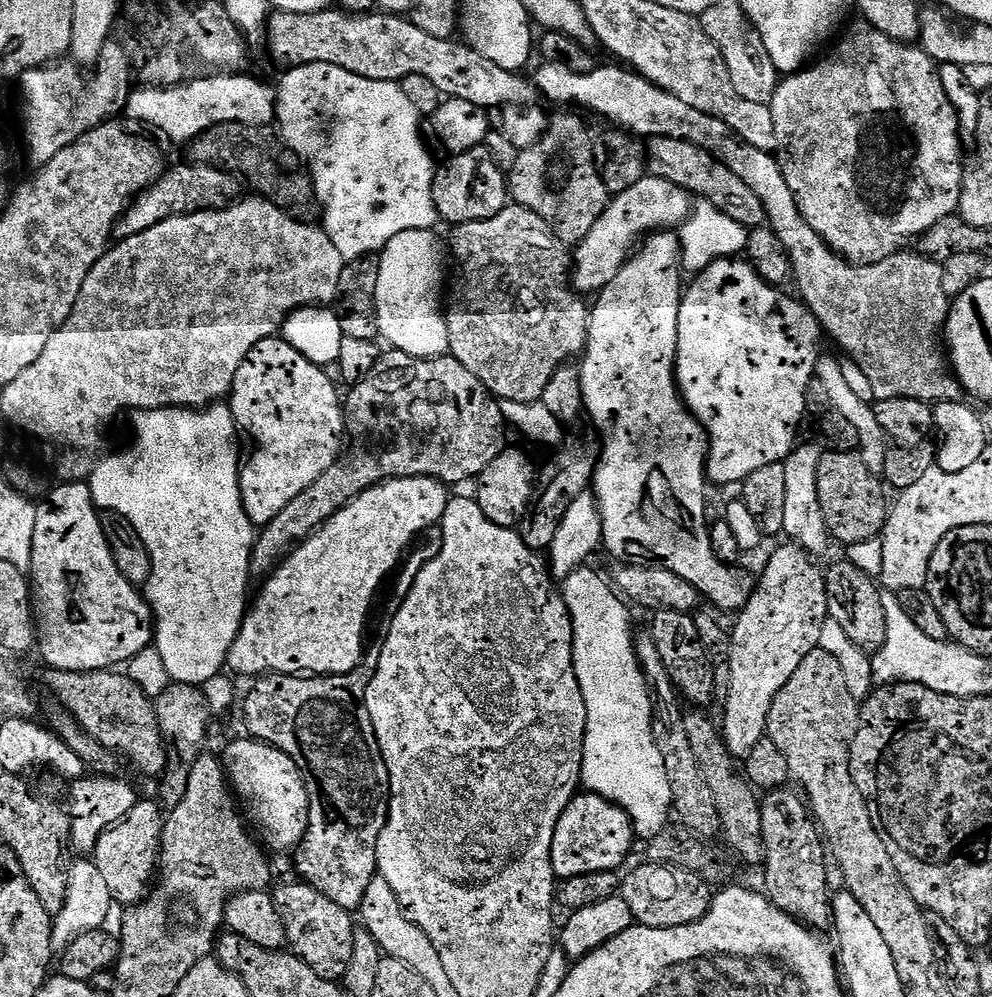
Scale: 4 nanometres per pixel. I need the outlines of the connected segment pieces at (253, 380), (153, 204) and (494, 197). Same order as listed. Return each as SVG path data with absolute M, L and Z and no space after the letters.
M273 338L258 342L258 346L246 354L242 366L238 366L238 374L234 374L230 407L236 427L243 435L245 432L256 447L256 453L243 461L240 470L242 506L253 526L263 526L278 518L284 507L294 502L298 494L314 486L314 482L318 482L318 478L322 478L342 454L346 444L342 396L336 393L337 381L332 381L324 372L327 371L321 365L298 354L298 350L283 338Z
M202 163L182 164L169 167L150 187L144 188L125 208L112 231L112 240L119 242L135 234L145 233L170 217L185 216L190 213L216 211L235 203L244 190L240 178L223 168Z
M484 146L465 152L457 152L447 157L445 164L441 163L436 170L434 186L434 202L436 215L448 226L478 222L486 218L494 218L510 203L508 181L502 170L494 164L494 160Z

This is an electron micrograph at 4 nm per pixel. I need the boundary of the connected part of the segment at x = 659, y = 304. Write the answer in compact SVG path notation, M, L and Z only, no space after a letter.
M661 230L655 231L639 245L638 251L625 262L618 272L618 276L612 282L601 289L595 297L596 305L593 303L590 308L590 319L588 322L588 347L583 353L582 361L579 365L581 376L581 390L584 395L584 409L587 419L590 418L600 427L600 432L604 435L602 439L602 451L600 463L596 466L596 479L594 481L594 495L596 504L600 507L600 517L602 518L602 534L604 535L602 544L616 562L639 562L645 566L659 566L678 574L678 578L686 578L697 588L701 597L713 604L713 609L721 608L724 612L739 613L740 609L746 606L746 602L752 597L754 587L754 576L748 572L743 572L743 567L733 566L722 562L718 554L710 546L710 519L704 513L704 484L706 485L706 453L710 448L710 437L704 431L704 427L697 421L696 417L688 411L684 405L684 398L680 394L680 389L676 386L676 355L678 354L678 310L680 309L680 297L682 295L682 284L680 288L681 250L680 237L675 231Z

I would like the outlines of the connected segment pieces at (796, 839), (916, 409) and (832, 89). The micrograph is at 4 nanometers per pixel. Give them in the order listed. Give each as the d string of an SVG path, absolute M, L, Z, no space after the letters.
M787 787L773 788L760 801L764 843L763 887L772 904L788 916L813 930L827 929L832 922L833 893L828 892L828 864L824 861L826 844L807 803L788 791Z
M914 398L876 400L874 407L878 423L882 425L888 439L883 479L889 485L892 483L896 490L914 486L914 482L918 482L918 478L922 478L926 470L930 470L936 464L938 433L933 407Z
M859 22L860 24L849 23L846 31L839 37L840 45L829 54L825 60L817 59L811 66L805 66L798 72L785 75L777 84L774 90L774 98L771 102L772 117L774 118L774 134L776 135L776 151L775 155L780 161L780 169L782 174L786 178L786 186L790 186L790 194L794 194L794 202L798 202L798 210L802 210L802 216L806 218L806 222L810 222L810 226L814 226L814 230L834 249L839 256L843 256L844 259L850 261L852 264L873 264L874 262L882 262L886 258L895 256L898 252L903 252L909 247L908 244L915 241L920 237L923 232L930 230L930 226L934 226L938 222L942 222L942 218L953 215L959 209L960 206L960 190L964 187L964 174L966 171L966 160L964 164L964 152L960 149L960 136L962 129L960 127L959 119L956 117L954 106L951 105L950 100L947 98L946 91L942 86L942 79L939 78L937 72L938 65L935 60L931 60L928 55L925 54L924 49L917 46L912 42L905 42L902 40L895 40L894 38L888 38L886 34L882 34L882 30L878 30L874 26L870 26L867 22Z

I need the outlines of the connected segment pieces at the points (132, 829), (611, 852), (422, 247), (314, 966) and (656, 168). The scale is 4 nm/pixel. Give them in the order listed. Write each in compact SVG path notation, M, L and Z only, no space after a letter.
M137 799L127 820L106 830L106 834L98 838L98 846L94 853L94 862L106 881L113 901L125 906L139 904L148 895L158 872L160 839L164 833L166 816L161 805L155 799L152 800Z
M577 794L566 806L562 818L558 818L552 847L552 869L561 881L578 874L616 872L631 850L632 840L632 819L627 812L601 796Z
M406 230L406 234L390 238L378 256L376 309L380 336L388 339L395 351L423 360L433 360L448 352L446 280L444 284L446 248L440 245L436 234L432 230Z
M295 882L275 889L278 914L282 914L282 926L286 926L287 947L314 974L327 980L343 981L346 966L350 966L350 954L354 954L354 934L357 925L352 924L353 913L347 908L330 902L326 894L318 894L309 884Z
M655 136L647 143L646 158L646 166L651 175L668 179L690 195L711 202L718 210L746 229L763 227L767 223L764 205L746 182L701 147L683 142L682 139Z

